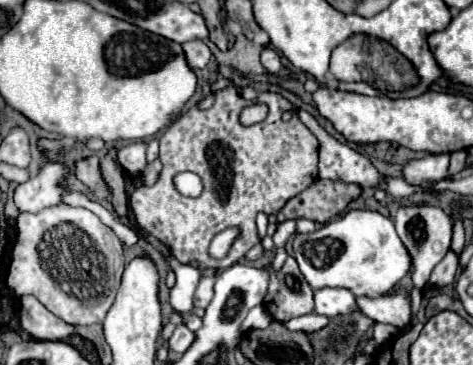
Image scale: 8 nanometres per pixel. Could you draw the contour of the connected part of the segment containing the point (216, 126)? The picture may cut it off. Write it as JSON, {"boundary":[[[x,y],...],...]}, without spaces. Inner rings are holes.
{"boundary":[[[219,78],[215,82],[209,82],[209,92],[213,96],[213,106],[207,110],[199,110],[197,106],[191,106],[185,114],[181,114],[161,136],[159,136],[159,160],[163,164],[163,172],[157,184],[153,186],[141,186],[135,188],[133,194],[129,196],[131,210],[135,214],[137,224],[153,234],[159,242],[163,242],[171,254],[183,262],[183,264],[193,264],[197,262],[199,268],[229,268],[233,266],[239,258],[245,256],[245,252],[259,242],[257,230],[255,230],[255,216],[259,212],[277,214],[285,202],[305,188],[309,188],[317,178],[317,148],[319,142],[317,138],[309,132],[309,128],[299,120],[297,114],[291,114],[291,118],[285,118],[285,112],[293,110],[295,106],[283,98],[281,94],[273,92],[263,92],[263,104],[269,106],[269,116],[255,124],[255,126],[241,126],[239,124],[239,112],[249,104],[239,92],[233,80]],[[179,172],[195,172],[203,180],[203,192],[199,198],[185,198],[181,196],[175,186],[173,186],[173,176]],[[239,226],[241,228],[241,238],[233,244],[229,256],[223,260],[215,260],[209,256],[209,242],[213,240],[215,234],[219,234],[225,228]]]}

